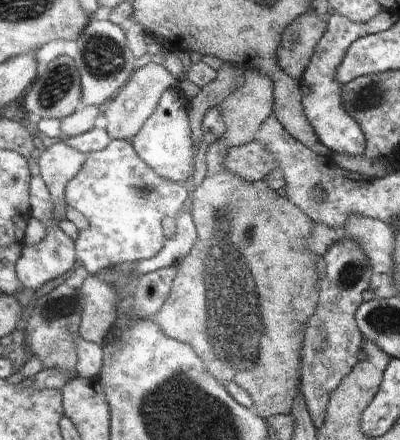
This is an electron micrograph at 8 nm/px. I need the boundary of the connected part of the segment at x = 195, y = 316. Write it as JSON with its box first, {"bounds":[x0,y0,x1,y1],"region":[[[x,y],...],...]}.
{"bounds":[154,70,321,417],"region":[[[244,70],[246,83],[242,87],[237,87],[234,91],[230,91],[228,97],[224,97],[215,107],[220,111],[220,115],[224,120],[226,131],[224,137],[216,143],[209,145],[206,151],[207,171],[201,185],[197,186],[192,193],[192,199],[188,211],[191,213],[192,219],[195,222],[196,231],[199,233],[199,238],[196,240],[195,246],[192,247],[188,257],[184,257],[182,261],[176,263],[176,277],[172,282],[169,298],[166,299],[164,305],[154,315],[156,323],[160,323],[163,331],[171,336],[172,339],[178,339],[184,343],[190,343],[192,347],[196,347],[196,351],[200,351],[200,355],[204,355],[204,363],[208,367],[212,367],[212,375],[216,375],[216,379],[224,379],[224,381],[234,381],[242,389],[245,389],[252,397],[252,401],[256,406],[256,412],[263,417],[284,415],[290,413],[293,407],[300,403],[300,373],[303,370],[303,349],[304,339],[307,338],[307,323],[315,314],[319,305],[319,291],[321,275],[317,273],[317,260],[320,255],[316,255],[314,251],[308,251],[308,239],[312,239],[315,234],[315,221],[307,215],[306,212],[300,211],[294,203],[286,196],[274,192],[268,183],[263,180],[248,181],[242,179],[238,175],[234,175],[232,171],[228,171],[224,167],[224,156],[228,153],[230,147],[241,146],[246,142],[255,141],[260,125],[264,123],[267,117],[270,117],[275,109],[275,84],[272,79],[262,73],[262,71]]]}

